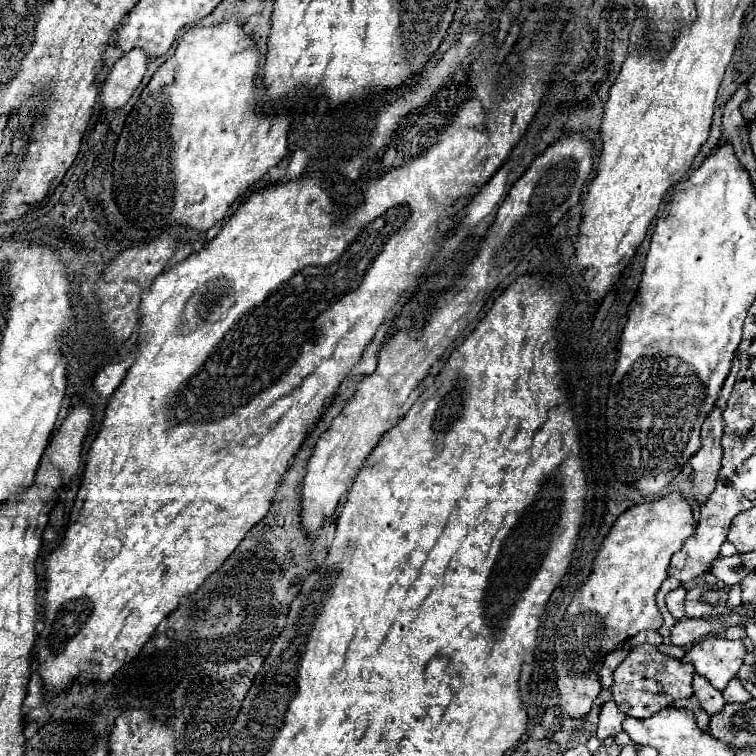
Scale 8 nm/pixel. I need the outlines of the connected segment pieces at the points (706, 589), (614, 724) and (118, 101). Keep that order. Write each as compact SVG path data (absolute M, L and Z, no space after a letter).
M698 585L686 593L686 617L722 617L722 613L734 611L728 607L728 589L722 585Z
M608 701L602 711L600 711L600 719L598 719L598 729L596 729L596 737L600 741L604 741L606 737L614 737L618 731L622 731L622 721L626 715L622 715L622 711L614 705L614 701Z
M134 49L124 53L114 67L110 69L104 85L102 85L102 107L104 109L120 109L132 97L134 89L140 85L148 65L148 55L142 49Z

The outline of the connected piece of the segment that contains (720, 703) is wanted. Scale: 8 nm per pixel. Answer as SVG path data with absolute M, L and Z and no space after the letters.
M694 675L692 687L694 687L694 695L700 701L700 707L706 713L714 715L714 713L720 713L722 711L722 707L724 707L726 701L724 701L722 693L710 685L710 681L706 681L702 675Z

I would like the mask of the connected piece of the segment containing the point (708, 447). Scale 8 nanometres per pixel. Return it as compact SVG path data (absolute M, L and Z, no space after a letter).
M716 405L710 415L706 417L704 425L702 425L702 447L700 451L690 459L690 465L694 469L694 499L702 505L708 495L714 491L716 487L716 477L720 471L720 459L722 459L722 429L724 429L724 421L722 421L722 409Z

